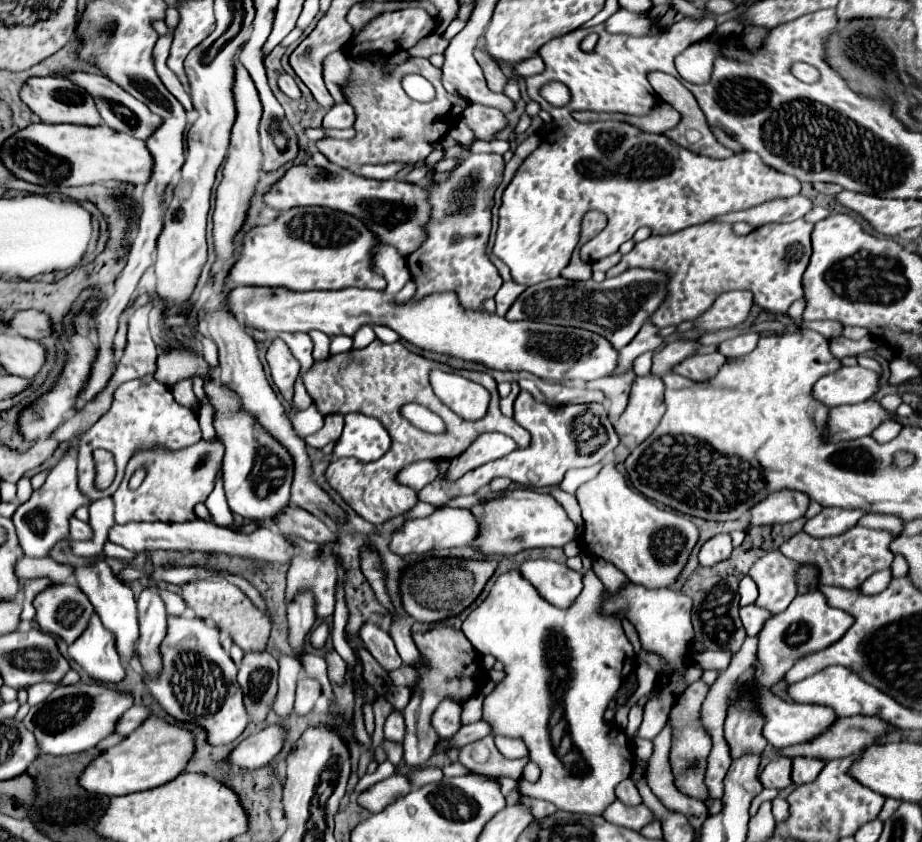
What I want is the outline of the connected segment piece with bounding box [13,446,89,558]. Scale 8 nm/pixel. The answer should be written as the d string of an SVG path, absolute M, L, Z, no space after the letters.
M71 446L61 456L57 466L51 468L45 484L33 490L31 498L19 504L13 514L13 524L17 528L17 538L23 548L23 554L31 558L43 558L49 552L49 548L53 548L53 544L69 536L67 520L83 504L89 504L89 500L77 488L77 446Z

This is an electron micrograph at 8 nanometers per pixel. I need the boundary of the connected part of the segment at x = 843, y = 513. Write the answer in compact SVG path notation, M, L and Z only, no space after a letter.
M823 508L815 518L807 520L803 532L811 534L813 538L827 538L847 532L857 524L857 520L865 512L861 510L843 510L843 508Z

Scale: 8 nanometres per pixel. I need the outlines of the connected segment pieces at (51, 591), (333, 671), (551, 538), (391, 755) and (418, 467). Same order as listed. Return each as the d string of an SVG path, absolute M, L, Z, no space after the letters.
M51 584L35 596L33 606L41 630L61 636L67 644L85 632L93 614L91 602L75 584Z
M331 650L325 658L327 658L327 664L329 664L329 668L327 668L329 680L343 684L343 658L335 650Z
M513 488L497 498L483 500L471 508L479 520L479 536L475 536L475 550L483 556L511 556L521 550L565 546L575 539L576 526L559 502L549 494L529 488Z
M385 740L383 748L385 748L385 752L387 752L387 760L397 766L397 764L401 762L401 758L403 758L403 748L401 748L401 744L391 744L389 740Z
M417 460L407 464L401 472L397 472L397 482L403 486L411 486L415 492L421 492L427 484L431 484L439 474L439 466L434 460Z

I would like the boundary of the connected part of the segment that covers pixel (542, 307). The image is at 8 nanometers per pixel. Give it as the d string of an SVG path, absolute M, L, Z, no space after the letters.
M629 268L615 278L605 278L603 282L585 280L575 282L567 278L553 278L547 282L539 282L535 286L527 286L519 300L507 312L507 320L543 320L547 324L559 326L577 326L605 336L613 348L621 350L627 346L645 320L659 308L659 304L667 298L667 282L669 276L661 270L647 268Z

